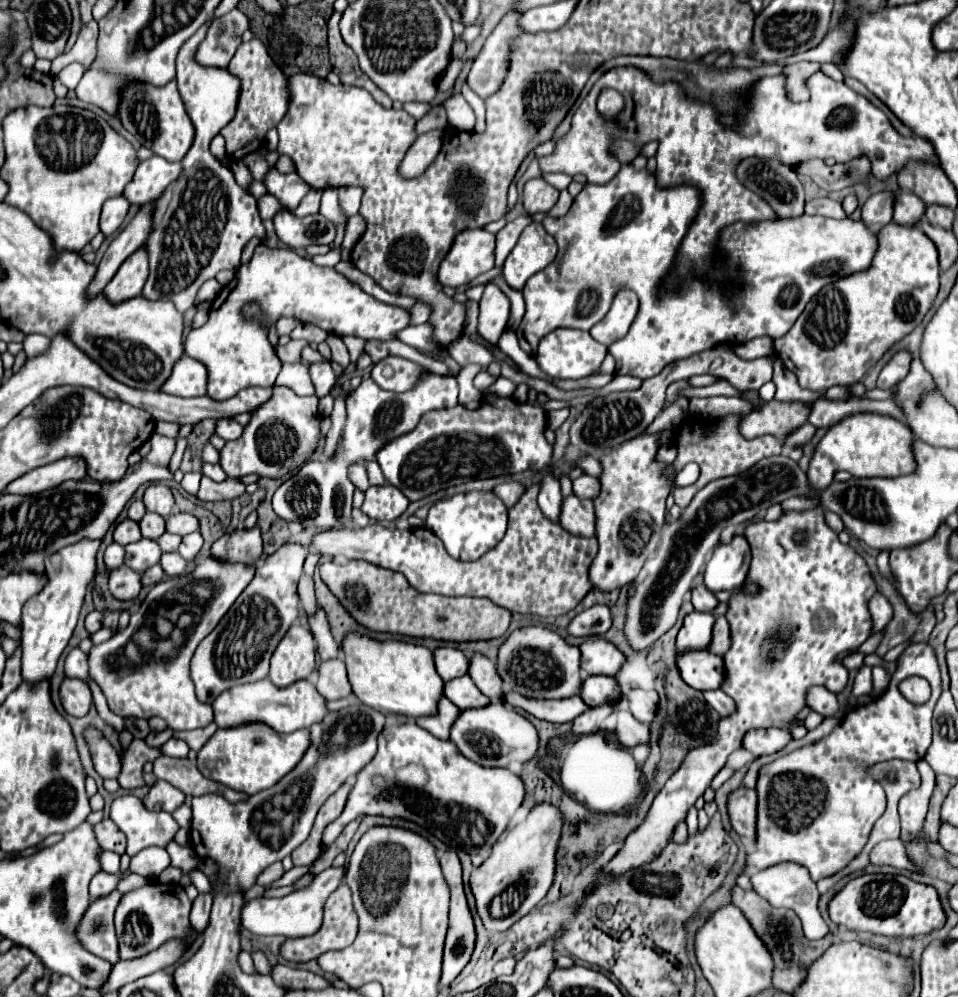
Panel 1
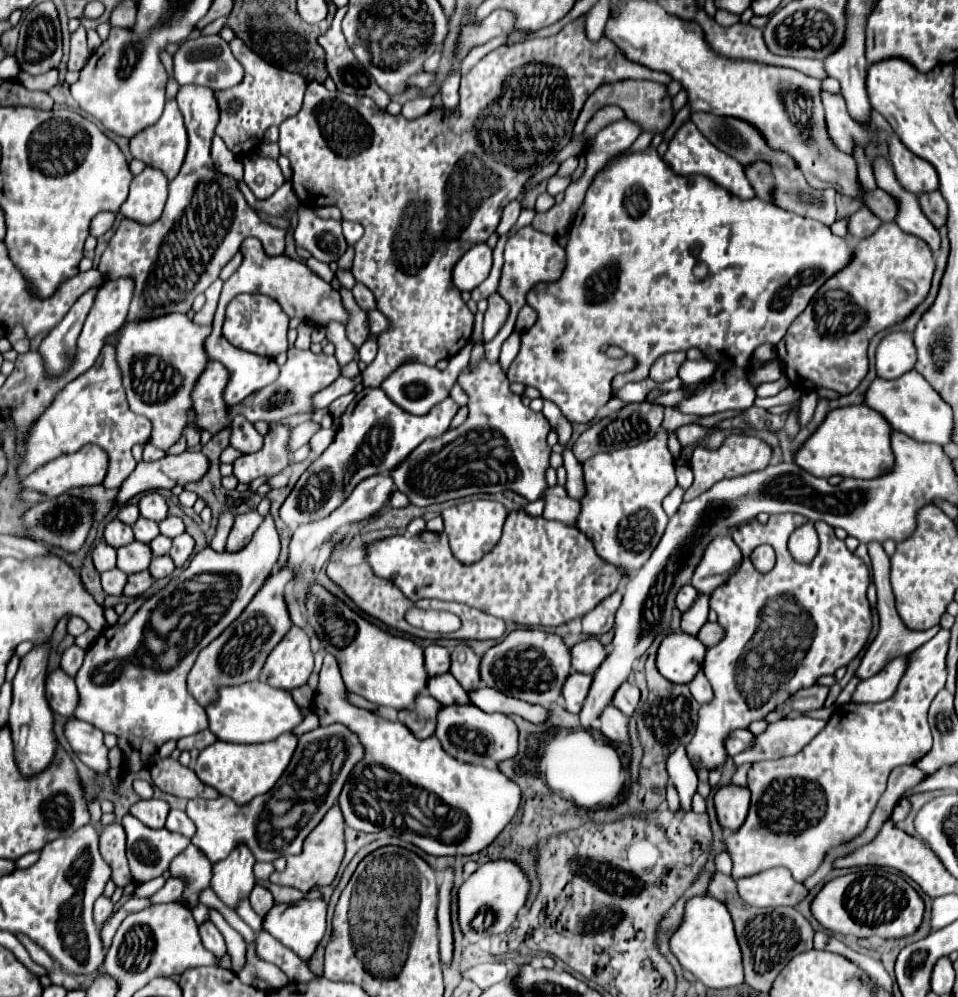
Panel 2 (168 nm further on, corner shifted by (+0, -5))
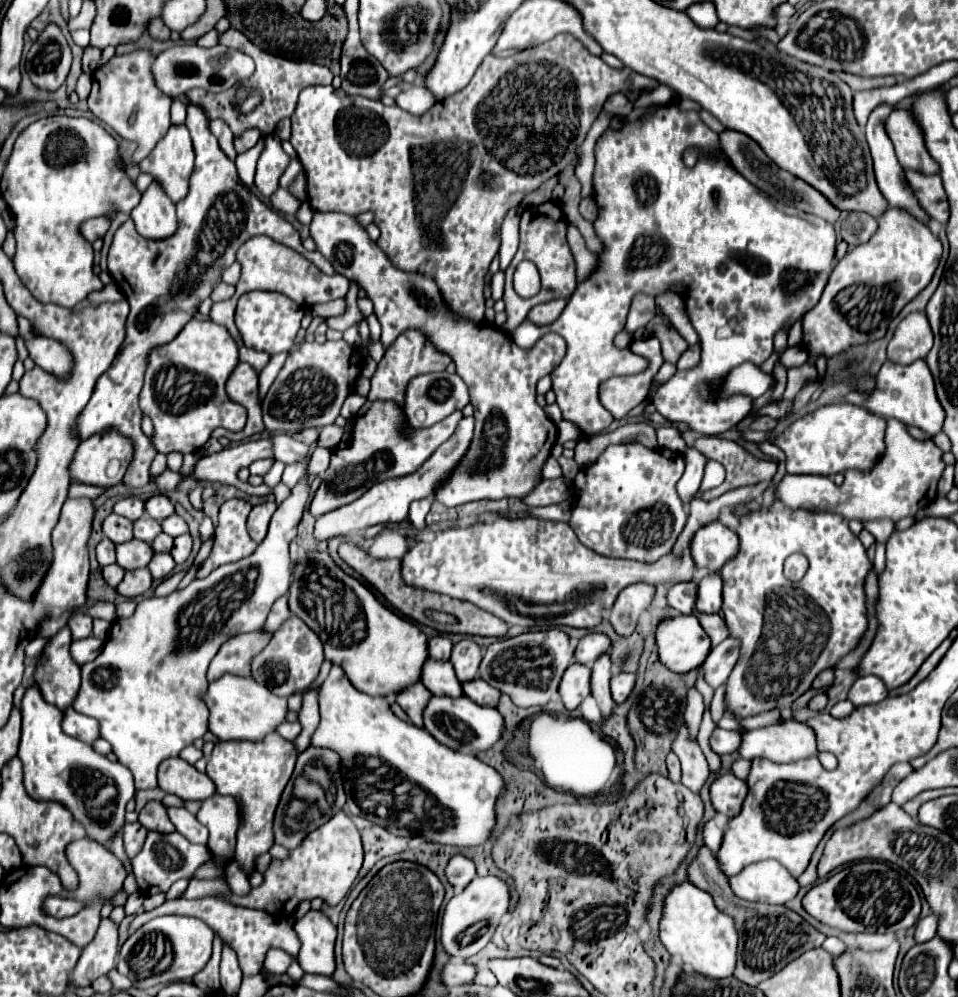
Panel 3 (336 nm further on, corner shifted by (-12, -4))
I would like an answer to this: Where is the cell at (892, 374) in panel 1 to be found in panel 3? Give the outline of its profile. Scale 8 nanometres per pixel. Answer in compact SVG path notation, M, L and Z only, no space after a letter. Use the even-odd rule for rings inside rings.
M912 312L898 324L886 348L886 354L890 362L912 364L920 358L926 358L930 348L932 348L932 330L926 320L926 314Z

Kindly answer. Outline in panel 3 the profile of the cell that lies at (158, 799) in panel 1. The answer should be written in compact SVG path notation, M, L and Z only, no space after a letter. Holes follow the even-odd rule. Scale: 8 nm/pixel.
M158 800L148 802L148 804L140 810L138 822L144 824L144 828L148 828L148 830L156 830L156 832L162 832L162 834L174 830L174 824L168 820L166 806L164 806L162 802L158 802Z

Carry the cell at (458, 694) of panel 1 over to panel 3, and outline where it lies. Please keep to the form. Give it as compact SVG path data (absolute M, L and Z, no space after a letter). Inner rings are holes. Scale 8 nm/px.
M428 658L422 668L422 684L434 694L434 696L452 696L460 698L464 696L460 688L460 680L456 680L456 672L450 662L440 662Z

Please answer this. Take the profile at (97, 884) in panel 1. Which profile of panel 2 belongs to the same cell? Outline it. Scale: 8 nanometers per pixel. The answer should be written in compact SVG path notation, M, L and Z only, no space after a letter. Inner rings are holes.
M104 895L94 903L94 923L96 923L98 929L102 929L102 925L108 921L108 917L112 915L112 911L114 911L114 905Z

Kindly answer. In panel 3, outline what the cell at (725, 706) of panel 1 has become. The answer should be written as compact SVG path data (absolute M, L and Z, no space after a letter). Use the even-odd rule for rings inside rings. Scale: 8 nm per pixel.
M726 638L708 654L702 668L704 668L704 680L712 686L712 690L716 690L726 682L736 660L738 660L738 640L734 638Z

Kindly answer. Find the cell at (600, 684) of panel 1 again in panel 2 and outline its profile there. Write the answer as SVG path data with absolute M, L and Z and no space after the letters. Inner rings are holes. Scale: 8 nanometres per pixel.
M570 673L564 681L564 689L562 689L562 697L566 701L564 709L570 713L580 713L582 703L588 695L588 685L592 683L592 677L584 675L584 673Z

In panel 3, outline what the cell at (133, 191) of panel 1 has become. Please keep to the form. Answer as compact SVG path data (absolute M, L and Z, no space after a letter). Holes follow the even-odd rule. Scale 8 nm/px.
M156 180L148 186L148 190L142 194L140 204L132 210L132 220L136 224L136 230L150 240L168 238L176 232L176 206L168 196L164 196L160 184Z

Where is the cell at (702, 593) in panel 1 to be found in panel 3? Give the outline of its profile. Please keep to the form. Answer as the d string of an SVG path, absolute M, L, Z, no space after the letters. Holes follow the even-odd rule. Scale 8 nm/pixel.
M690 580L688 584L674 584L668 590L668 604L680 614L692 614L696 602L696 588L698 584L694 580Z

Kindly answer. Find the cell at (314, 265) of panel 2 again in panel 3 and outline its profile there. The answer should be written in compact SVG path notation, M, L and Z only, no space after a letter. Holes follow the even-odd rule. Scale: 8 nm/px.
M188 104L186 126L190 130L196 164L190 176L190 190L178 204L178 232L168 240L144 240L136 232L132 220L126 220L114 234L108 252L108 270L120 292L130 302L130 316L126 322L124 344L112 362L112 368L96 382L90 402L80 412L72 432L86 440L104 430L118 430L134 444L134 458L122 480L124 486L142 488L150 480L150 464L156 456L150 438L142 432L142 410L138 408L138 394L142 390L148 352L170 342L184 324L198 312L198 306L222 282L222 272L236 260L238 248L252 236L264 234L274 242L284 244L302 256L310 258L322 272L334 274L332 264L316 250L306 252L298 232L280 214L260 202L240 182L234 162L220 150L216 136L210 132L210 118L204 116L200 104Z

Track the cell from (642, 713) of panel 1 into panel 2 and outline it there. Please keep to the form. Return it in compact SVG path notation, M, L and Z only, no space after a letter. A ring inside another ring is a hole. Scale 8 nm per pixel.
M624 681L624 683L618 687L618 691L614 693L614 697L612 697L612 705L618 707L618 709L620 709L624 715L628 715L628 717L634 713L638 701L640 701L640 691L638 691L636 685L632 685L632 683L628 683L628 681Z

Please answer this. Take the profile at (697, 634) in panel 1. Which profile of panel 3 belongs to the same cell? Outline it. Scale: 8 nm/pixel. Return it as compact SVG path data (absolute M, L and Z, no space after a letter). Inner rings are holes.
M708 574L698 584L696 610L704 614L716 614L722 606L722 578L720 574Z

